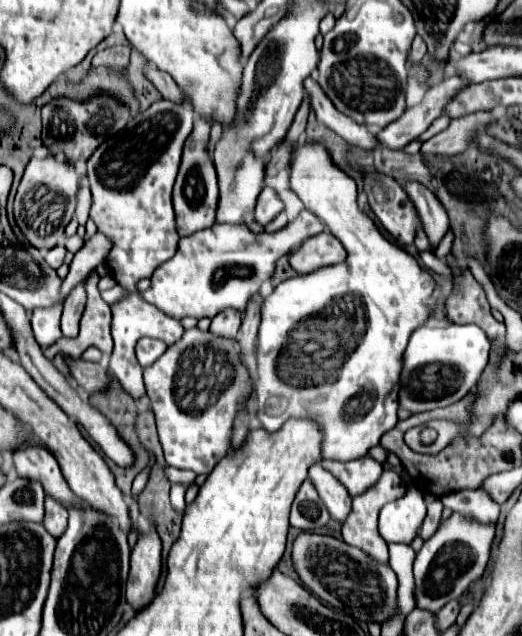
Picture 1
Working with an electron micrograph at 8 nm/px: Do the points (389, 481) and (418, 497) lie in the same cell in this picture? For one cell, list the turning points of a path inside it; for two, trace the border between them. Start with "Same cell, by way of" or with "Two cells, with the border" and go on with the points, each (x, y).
Two cells, with the border (389, 545), (378, 532), (379, 513), (386, 504), (401, 498), (406, 493), (408, 485)

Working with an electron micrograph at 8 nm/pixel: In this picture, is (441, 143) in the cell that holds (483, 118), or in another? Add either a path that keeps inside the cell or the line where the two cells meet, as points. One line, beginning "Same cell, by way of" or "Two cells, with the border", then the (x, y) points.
Same cell, by way of (460, 129)

